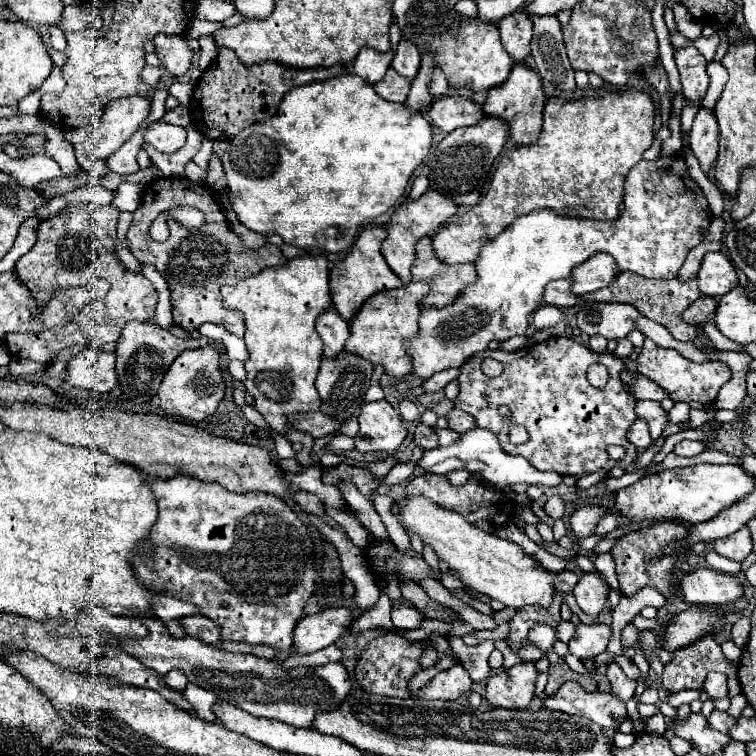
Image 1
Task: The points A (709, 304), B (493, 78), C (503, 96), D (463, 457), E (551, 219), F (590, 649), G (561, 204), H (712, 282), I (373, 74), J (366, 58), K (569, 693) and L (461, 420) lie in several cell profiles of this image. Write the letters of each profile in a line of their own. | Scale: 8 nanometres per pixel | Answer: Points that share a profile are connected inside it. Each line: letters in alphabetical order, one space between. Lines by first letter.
A
B
C
D
E
F
G
H
I J
K
L

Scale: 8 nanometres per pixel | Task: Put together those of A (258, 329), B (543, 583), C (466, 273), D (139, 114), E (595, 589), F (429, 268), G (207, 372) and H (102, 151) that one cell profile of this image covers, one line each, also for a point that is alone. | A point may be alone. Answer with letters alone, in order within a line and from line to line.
A
B
C F
D H
E
G

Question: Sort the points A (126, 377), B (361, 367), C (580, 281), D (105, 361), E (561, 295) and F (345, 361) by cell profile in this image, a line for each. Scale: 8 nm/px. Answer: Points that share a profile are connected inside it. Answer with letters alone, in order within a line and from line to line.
A
B F
C
D
E

